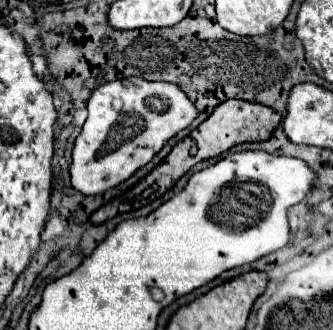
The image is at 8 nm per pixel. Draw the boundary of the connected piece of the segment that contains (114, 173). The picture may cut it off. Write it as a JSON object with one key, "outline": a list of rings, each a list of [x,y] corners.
{"outline":[[[143,78],[113,80],[93,90],[87,102],[89,116],[73,146],[69,166],[71,184],[77,192],[103,194],[127,180],[137,168],[145,166],[163,144],[197,118],[197,108],[171,82],[147,82]]]}

